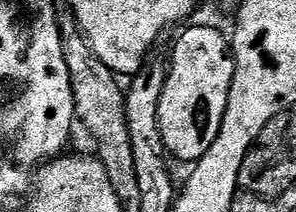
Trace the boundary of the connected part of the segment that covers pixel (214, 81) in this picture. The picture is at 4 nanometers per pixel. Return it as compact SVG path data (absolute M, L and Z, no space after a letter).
M194 25L179 35L178 42L174 45L174 54L168 57L168 72L159 105L160 135L163 136L165 152L171 158L174 156L178 161L196 163L209 151L212 143L216 143L235 75L234 54L227 34L225 37L220 30L213 29L210 25Z

